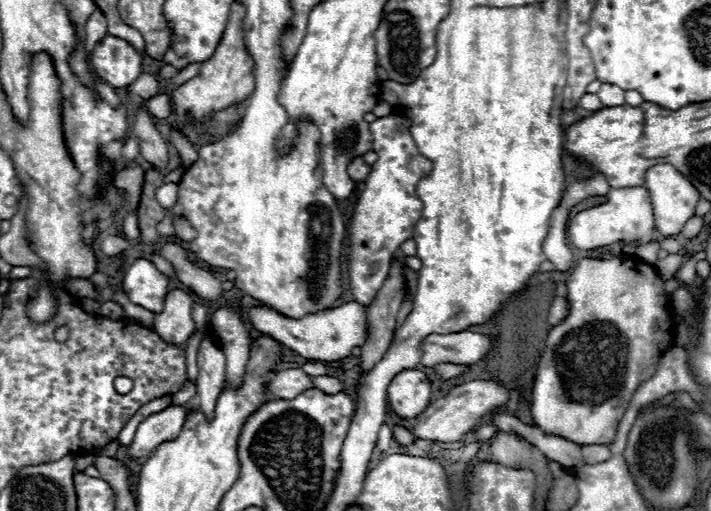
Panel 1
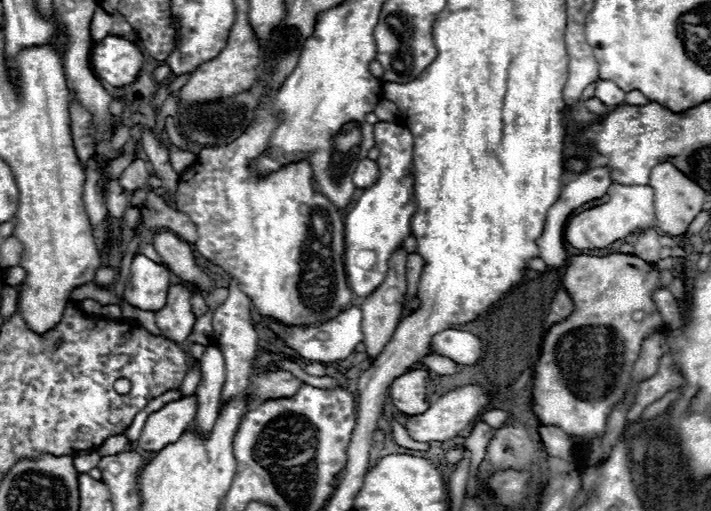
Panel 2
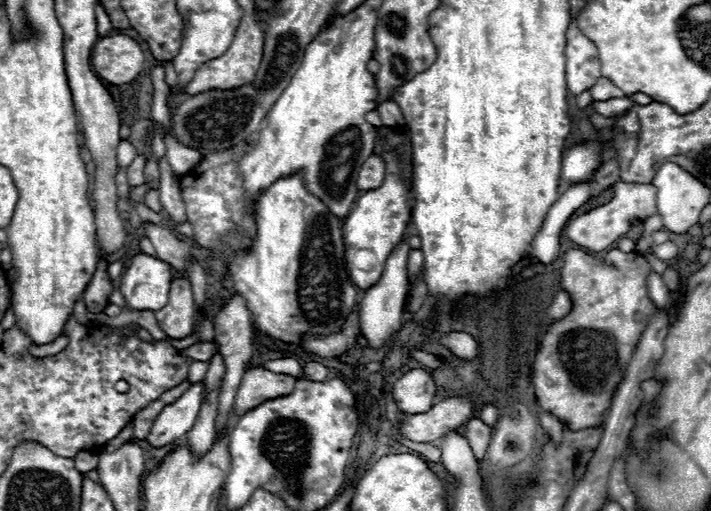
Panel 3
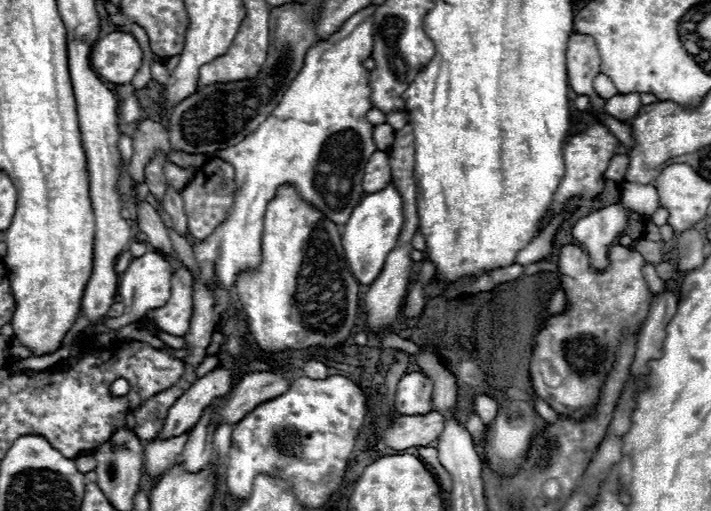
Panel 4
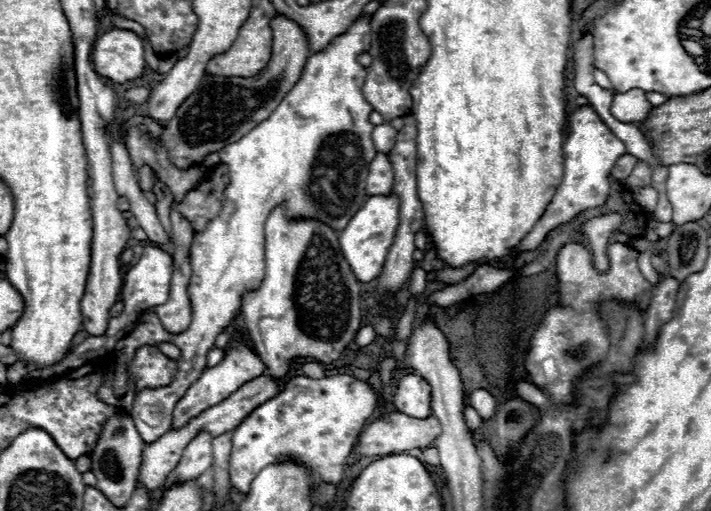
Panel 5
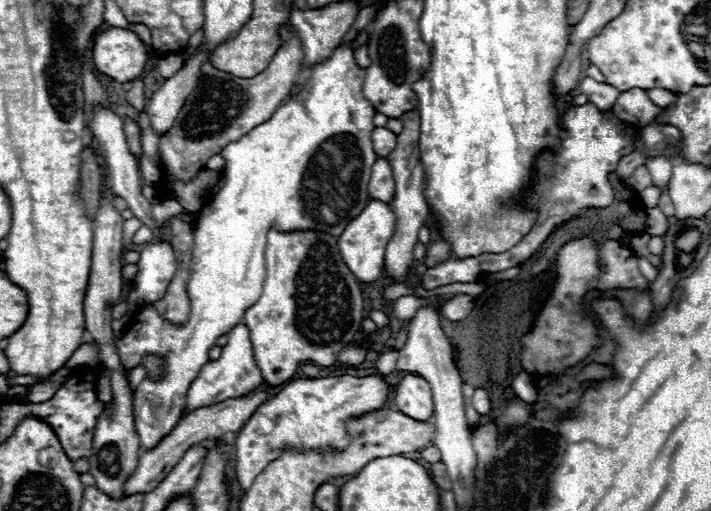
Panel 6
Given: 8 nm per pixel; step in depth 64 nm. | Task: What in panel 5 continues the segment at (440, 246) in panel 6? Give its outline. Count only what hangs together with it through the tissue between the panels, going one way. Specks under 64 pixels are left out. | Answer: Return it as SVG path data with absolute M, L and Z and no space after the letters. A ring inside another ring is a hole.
M428 248L426 254L424 254L424 260L418 262L420 268L424 268L426 272L432 272L432 270L440 270L444 266L444 262L438 258L438 252L436 248Z

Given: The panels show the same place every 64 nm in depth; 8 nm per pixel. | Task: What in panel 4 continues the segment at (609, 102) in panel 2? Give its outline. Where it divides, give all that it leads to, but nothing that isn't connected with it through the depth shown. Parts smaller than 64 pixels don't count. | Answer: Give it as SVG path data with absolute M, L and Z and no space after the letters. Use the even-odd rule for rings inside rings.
M598 74L596 80L594 80L594 84L596 84L596 92L600 92L600 96L604 96L604 98L612 98L612 96L620 94L606 74Z

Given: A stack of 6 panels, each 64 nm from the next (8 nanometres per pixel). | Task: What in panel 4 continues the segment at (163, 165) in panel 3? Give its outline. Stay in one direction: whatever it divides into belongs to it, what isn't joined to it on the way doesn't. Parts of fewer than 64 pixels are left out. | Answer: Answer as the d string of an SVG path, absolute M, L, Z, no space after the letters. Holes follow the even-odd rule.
M168 186L168 194L164 198L164 210L168 212L168 216L172 218L174 222L174 230L180 234L180 236L188 236L188 220L186 220L186 214L184 214L184 202L182 202L182 196L178 192L174 192L170 186Z

